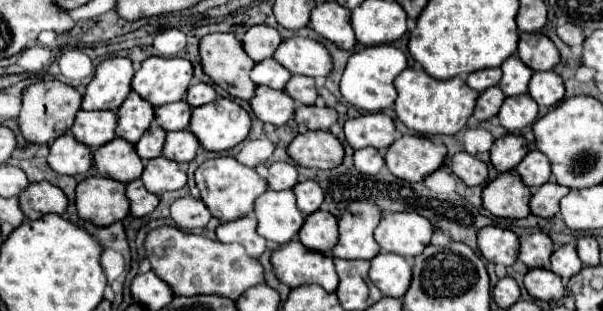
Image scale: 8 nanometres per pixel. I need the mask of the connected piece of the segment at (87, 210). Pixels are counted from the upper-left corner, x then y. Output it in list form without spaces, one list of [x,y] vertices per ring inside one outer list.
[[[87,177],[75,189],[77,215],[95,227],[107,227],[121,221],[129,213],[125,185],[105,177]]]

